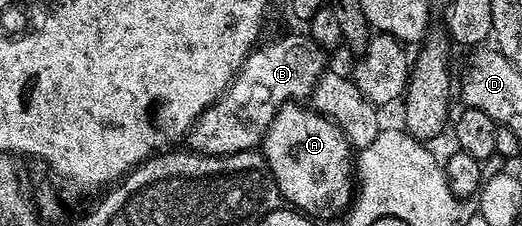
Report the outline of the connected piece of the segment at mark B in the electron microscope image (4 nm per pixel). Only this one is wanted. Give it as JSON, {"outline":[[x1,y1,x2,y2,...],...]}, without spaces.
{"outline":[[307,33,283,35,276,43,265,43,252,50,227,90,191,124,185,142,192,152,200,155,232,155,258,148,275,114,288,101,303,101,312,94,315,82,325,70,323,48,313,42]]}

